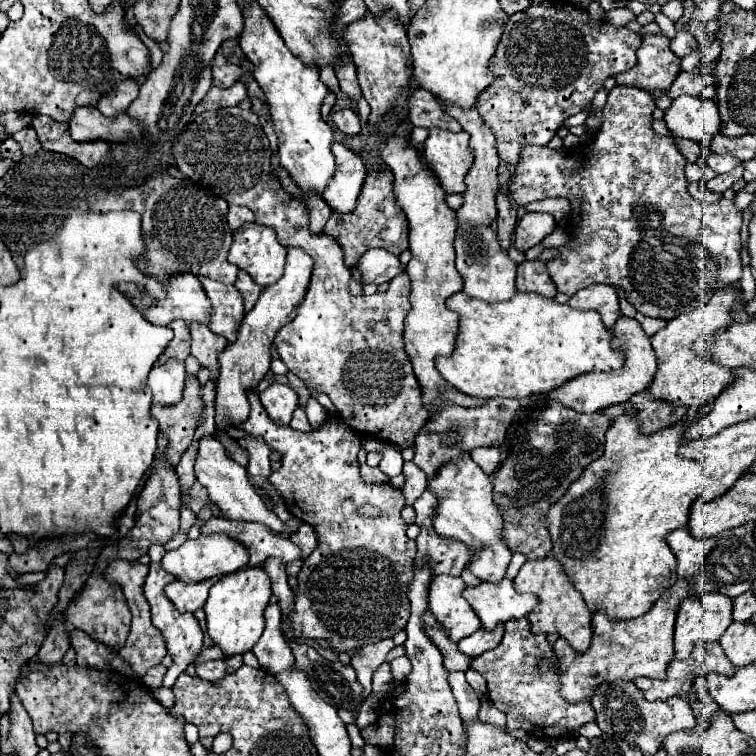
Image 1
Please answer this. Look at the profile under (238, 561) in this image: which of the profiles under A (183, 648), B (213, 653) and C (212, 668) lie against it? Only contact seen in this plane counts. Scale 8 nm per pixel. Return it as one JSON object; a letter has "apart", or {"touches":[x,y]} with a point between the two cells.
{"A":{"touches":[164,569]},"B":"apart","C":"apart"}

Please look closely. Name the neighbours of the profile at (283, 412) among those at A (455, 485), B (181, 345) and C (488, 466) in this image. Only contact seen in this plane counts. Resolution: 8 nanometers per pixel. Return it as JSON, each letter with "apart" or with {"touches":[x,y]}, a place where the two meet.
{"A":"apart","B":"apart","C":"apart"}

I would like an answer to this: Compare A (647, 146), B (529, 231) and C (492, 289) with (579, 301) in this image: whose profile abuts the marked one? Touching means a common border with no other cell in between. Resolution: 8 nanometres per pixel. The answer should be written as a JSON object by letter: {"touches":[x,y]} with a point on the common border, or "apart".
{"A":{"touches":[592,285]},"B":"apart","C":"apart"}

